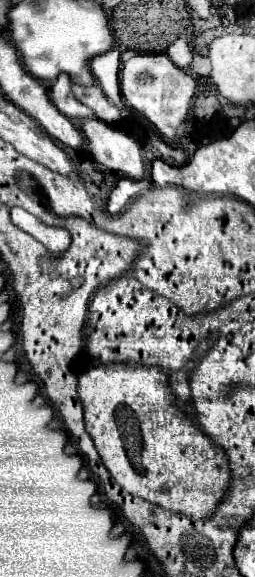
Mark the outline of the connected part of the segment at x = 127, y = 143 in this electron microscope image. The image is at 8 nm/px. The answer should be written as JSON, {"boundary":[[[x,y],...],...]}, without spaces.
{"boundary":[[[96,118],[86,120],[82,132],[88,142],[88,152],[98,164],[134,180],[144,178],[142,148],[136,138]]]}

